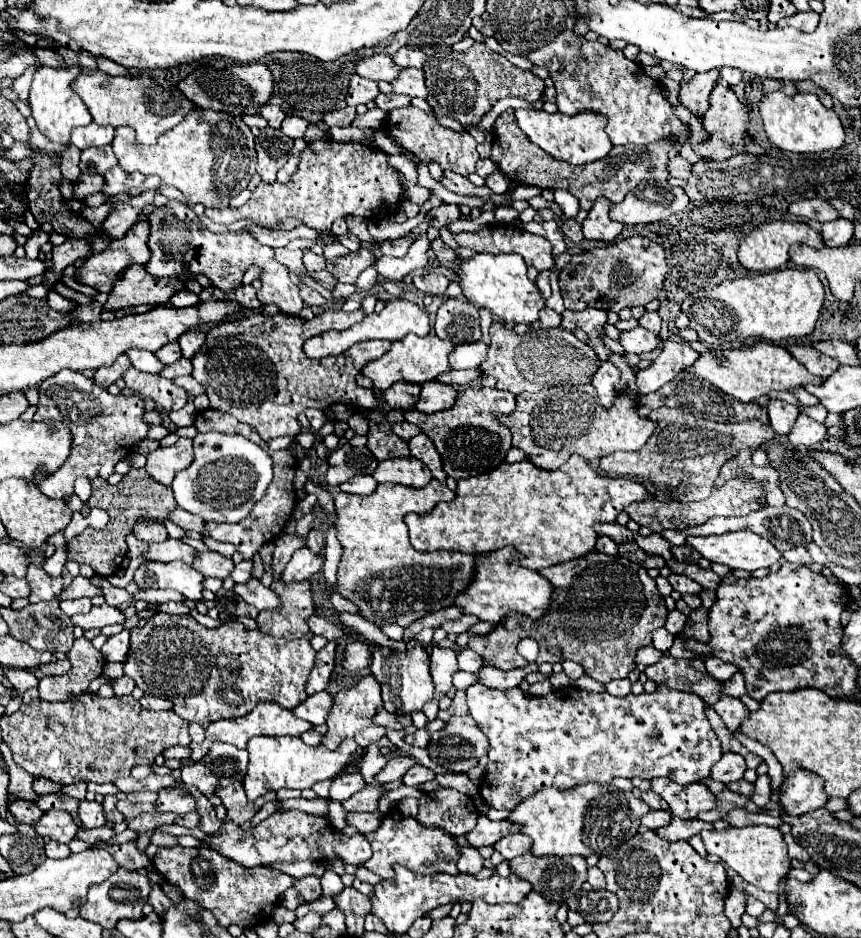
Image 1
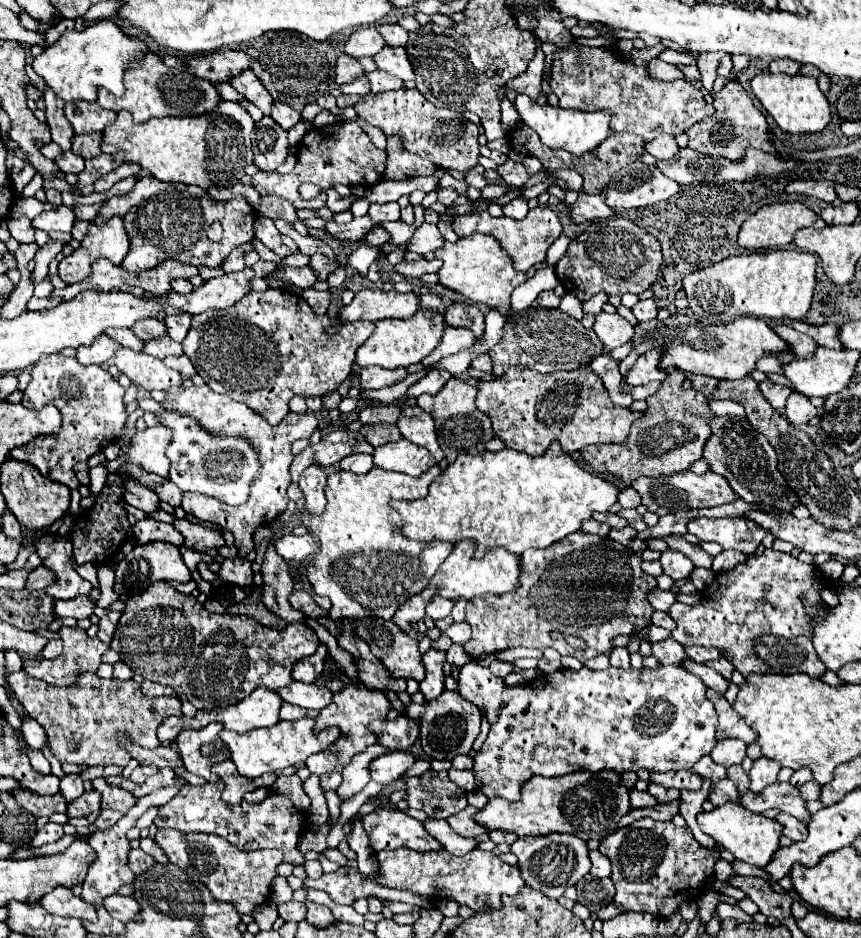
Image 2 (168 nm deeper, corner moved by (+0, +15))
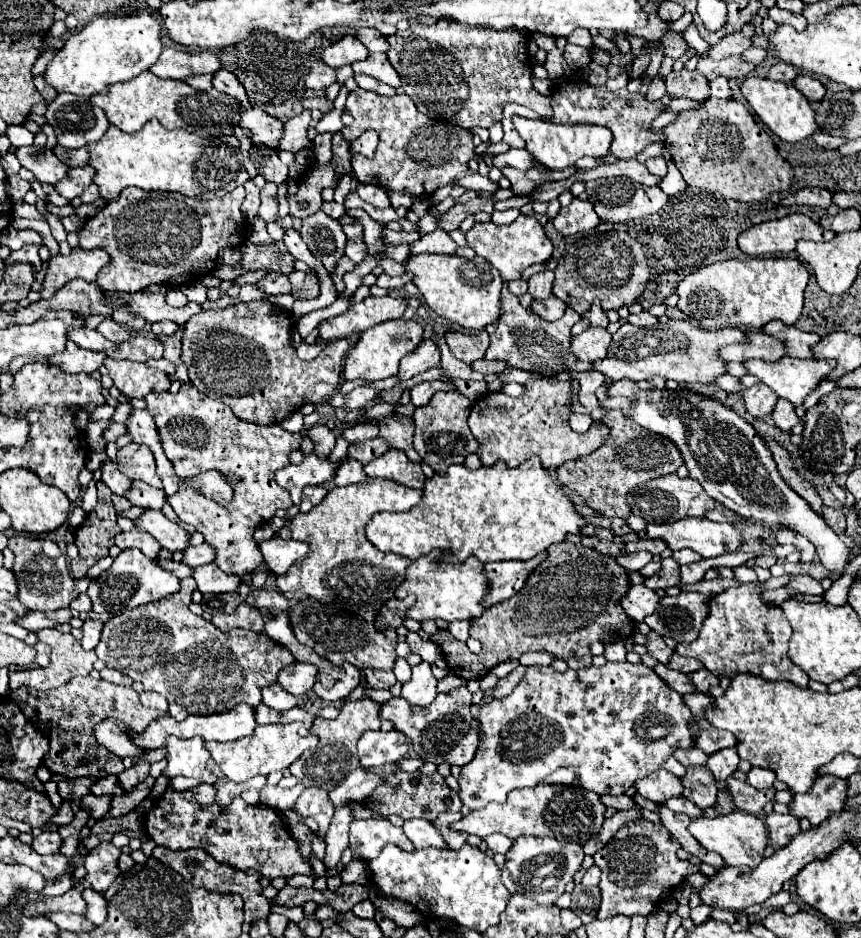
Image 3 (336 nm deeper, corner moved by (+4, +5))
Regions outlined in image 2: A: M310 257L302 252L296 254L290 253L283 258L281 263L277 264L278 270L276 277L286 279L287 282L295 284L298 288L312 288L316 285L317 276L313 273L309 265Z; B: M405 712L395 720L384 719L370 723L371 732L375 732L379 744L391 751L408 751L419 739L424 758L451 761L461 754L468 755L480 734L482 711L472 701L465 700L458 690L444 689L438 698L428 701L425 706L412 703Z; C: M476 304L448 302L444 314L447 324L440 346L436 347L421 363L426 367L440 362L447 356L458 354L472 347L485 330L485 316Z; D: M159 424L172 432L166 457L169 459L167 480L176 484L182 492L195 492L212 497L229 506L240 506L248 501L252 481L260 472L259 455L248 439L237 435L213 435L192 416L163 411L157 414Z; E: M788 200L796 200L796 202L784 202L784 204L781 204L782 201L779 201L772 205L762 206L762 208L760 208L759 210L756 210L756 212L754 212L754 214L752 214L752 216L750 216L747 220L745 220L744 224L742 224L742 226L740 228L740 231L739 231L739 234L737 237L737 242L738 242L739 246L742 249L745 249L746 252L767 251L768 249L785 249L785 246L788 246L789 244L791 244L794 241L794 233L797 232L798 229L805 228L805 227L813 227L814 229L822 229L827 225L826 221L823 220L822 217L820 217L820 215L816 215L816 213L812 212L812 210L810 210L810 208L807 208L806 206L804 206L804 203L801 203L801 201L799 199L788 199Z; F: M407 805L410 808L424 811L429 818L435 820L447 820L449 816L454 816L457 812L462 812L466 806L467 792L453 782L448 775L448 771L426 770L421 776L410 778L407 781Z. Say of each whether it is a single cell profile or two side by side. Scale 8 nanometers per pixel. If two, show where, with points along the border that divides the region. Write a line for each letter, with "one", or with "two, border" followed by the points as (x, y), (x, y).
A: two, border (308, 265), (286, 265), (278, 269)
B: two, border (405, 714), (419, 721), (419, 738)
C: two, border (446, 325), (468, 328), (477, 338)
D: one
E: one
F: one

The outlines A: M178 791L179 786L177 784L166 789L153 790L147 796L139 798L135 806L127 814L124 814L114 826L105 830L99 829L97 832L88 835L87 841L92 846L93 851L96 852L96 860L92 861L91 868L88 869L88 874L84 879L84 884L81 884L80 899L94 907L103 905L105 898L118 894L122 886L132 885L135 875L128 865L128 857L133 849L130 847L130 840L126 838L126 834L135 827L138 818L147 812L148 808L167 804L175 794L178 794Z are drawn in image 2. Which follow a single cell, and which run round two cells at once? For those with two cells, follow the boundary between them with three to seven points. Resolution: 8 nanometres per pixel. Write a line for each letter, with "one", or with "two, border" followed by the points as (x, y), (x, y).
A: one

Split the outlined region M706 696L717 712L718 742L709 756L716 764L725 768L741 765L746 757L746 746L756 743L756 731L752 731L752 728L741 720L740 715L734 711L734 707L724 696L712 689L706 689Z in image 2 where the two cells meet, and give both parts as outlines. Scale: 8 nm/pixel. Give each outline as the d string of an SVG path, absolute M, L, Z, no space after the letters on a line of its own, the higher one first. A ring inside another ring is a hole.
M706 689L706 696L717 712L716 738L718 741L739 739L747 745L756 743L756 731L752 731L752 728L741 720L740 715L734 711L734 707L727 702L724 696L712 689Z
M739 739L719 740L709 756L716 764L725 766L725 768L741 765L746 757L746 746L747 744Z

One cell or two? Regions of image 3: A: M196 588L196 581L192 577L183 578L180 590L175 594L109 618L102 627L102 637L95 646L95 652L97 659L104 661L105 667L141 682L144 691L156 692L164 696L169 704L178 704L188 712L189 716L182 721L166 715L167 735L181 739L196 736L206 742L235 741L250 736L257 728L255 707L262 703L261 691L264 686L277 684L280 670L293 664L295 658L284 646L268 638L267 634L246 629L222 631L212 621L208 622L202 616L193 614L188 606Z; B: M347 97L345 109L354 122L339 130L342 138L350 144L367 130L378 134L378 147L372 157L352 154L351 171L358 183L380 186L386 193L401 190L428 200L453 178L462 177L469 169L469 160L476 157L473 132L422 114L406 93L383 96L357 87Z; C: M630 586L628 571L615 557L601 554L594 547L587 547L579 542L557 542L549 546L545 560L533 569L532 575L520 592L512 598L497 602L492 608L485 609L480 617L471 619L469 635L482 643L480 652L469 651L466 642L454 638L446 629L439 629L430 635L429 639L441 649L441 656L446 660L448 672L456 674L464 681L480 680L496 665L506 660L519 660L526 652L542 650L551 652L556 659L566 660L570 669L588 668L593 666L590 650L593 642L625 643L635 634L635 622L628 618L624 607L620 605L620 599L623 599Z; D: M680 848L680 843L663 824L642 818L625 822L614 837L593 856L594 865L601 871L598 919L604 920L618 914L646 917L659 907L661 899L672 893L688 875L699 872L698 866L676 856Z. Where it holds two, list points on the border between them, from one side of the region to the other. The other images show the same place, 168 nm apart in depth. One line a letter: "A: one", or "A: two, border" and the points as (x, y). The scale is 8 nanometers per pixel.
A: two, border (254, 707), (246, 703), (239, 703), (219, 713), (189, 715)
B: one
C: one
D: one

